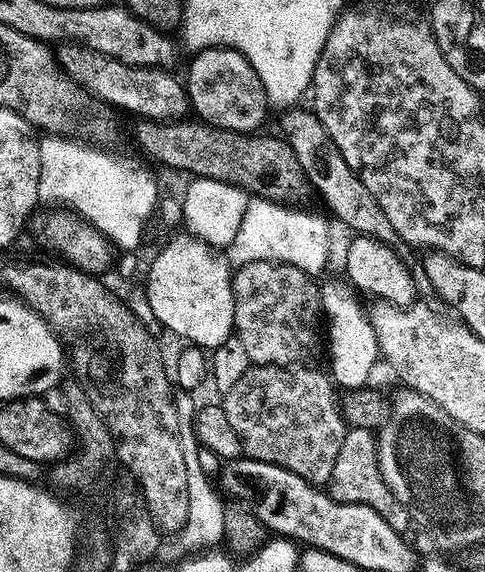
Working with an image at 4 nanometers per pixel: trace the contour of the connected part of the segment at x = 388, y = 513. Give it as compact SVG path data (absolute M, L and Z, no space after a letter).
M350 427L345 437L341 440L341 450L337 452L337 460L333 463L333 472L329 476L325 487L326 493L331 495L334 502L345 504L361 504L373 508L389 528L400 532L406 531L406 526L412 525L412 520L407 515L406 508L393 496L389 484L379 471L379 462L376 460L375 434L365 428Z

